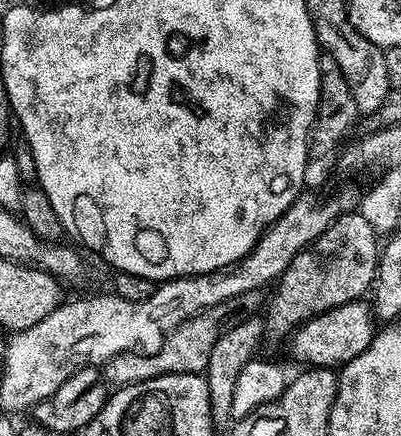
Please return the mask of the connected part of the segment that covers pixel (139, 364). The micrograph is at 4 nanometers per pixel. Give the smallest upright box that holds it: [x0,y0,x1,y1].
[104,301,239,387]

